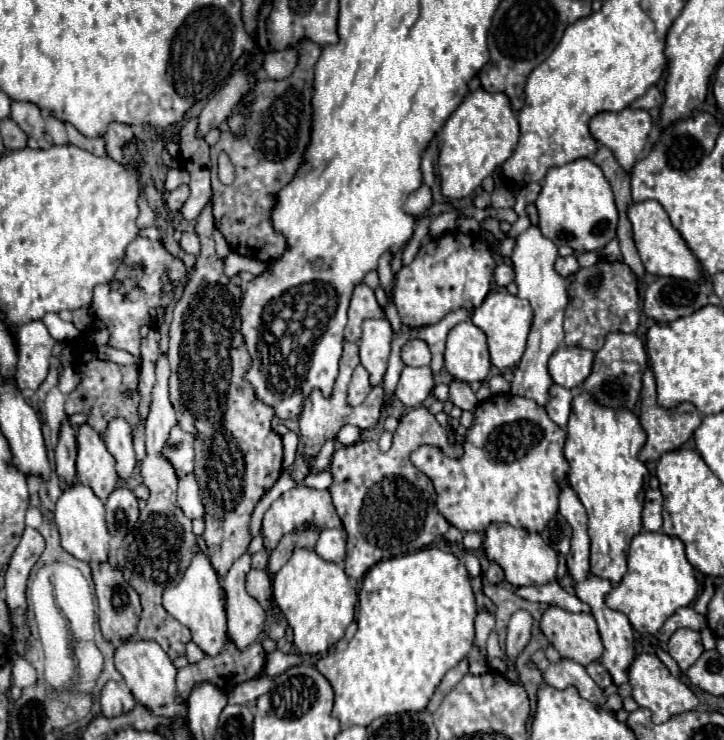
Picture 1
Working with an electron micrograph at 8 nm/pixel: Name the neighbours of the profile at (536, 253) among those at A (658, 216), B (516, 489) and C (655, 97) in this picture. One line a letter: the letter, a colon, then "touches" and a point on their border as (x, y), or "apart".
A: apart
B: touches (527, 398)
C: apart

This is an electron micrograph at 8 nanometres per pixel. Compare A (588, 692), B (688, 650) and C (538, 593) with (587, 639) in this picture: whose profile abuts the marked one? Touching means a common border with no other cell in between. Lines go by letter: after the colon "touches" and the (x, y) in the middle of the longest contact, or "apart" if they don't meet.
A: touches (575, 661)
B: apart
C: touches (569, 610)

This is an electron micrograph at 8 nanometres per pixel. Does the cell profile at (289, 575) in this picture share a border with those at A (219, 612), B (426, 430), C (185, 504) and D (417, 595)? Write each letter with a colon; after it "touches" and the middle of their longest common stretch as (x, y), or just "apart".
A: apart
B: touches (349, 576)
C: apart
D: touches (358, 600)

